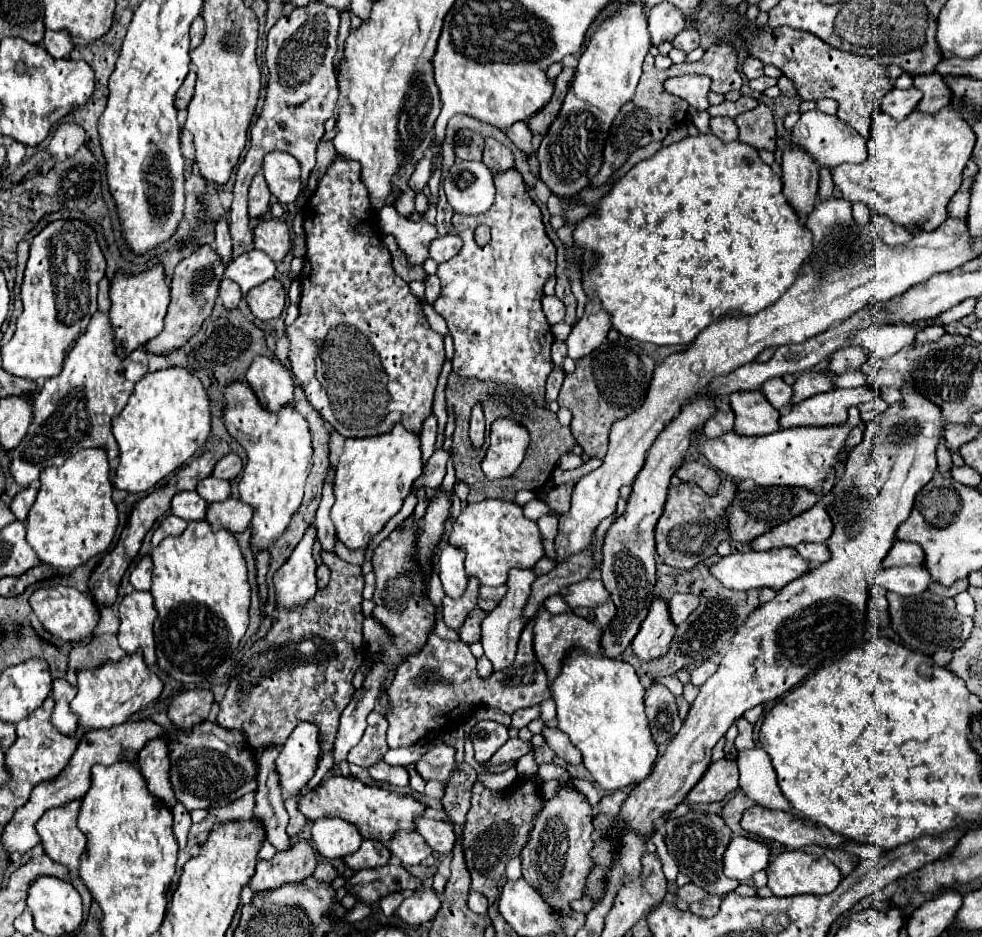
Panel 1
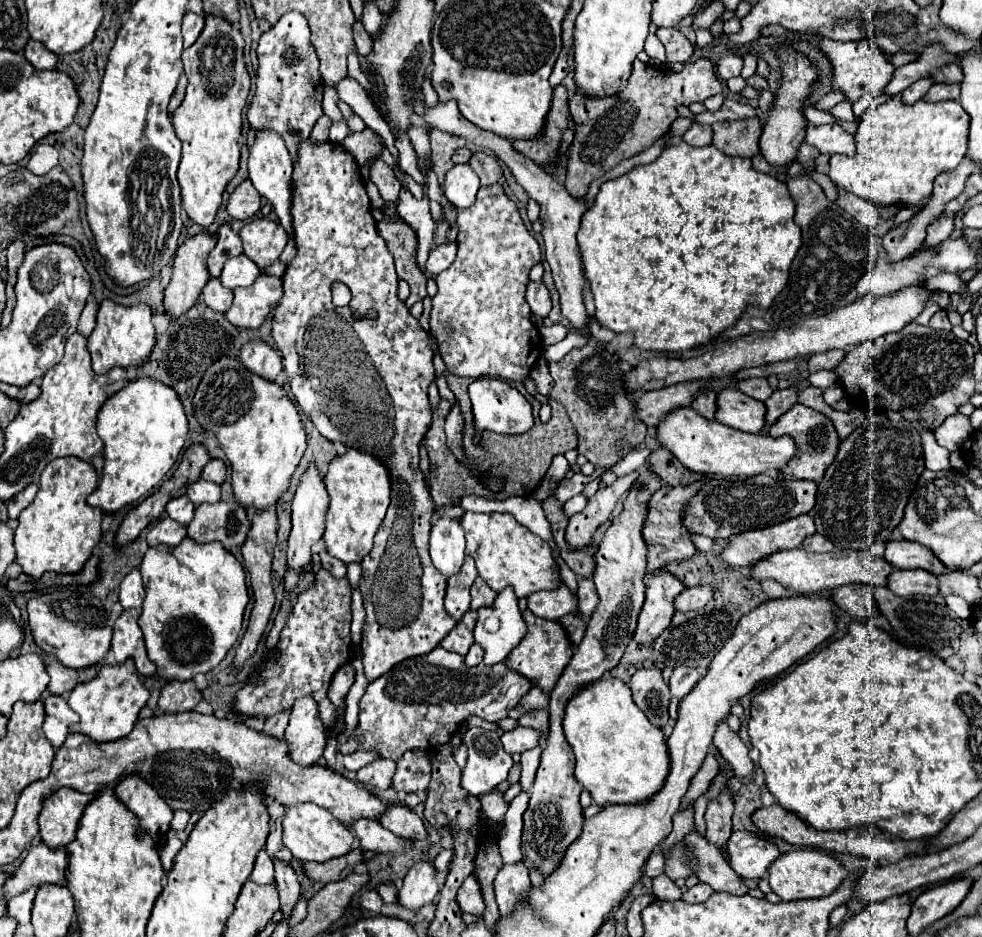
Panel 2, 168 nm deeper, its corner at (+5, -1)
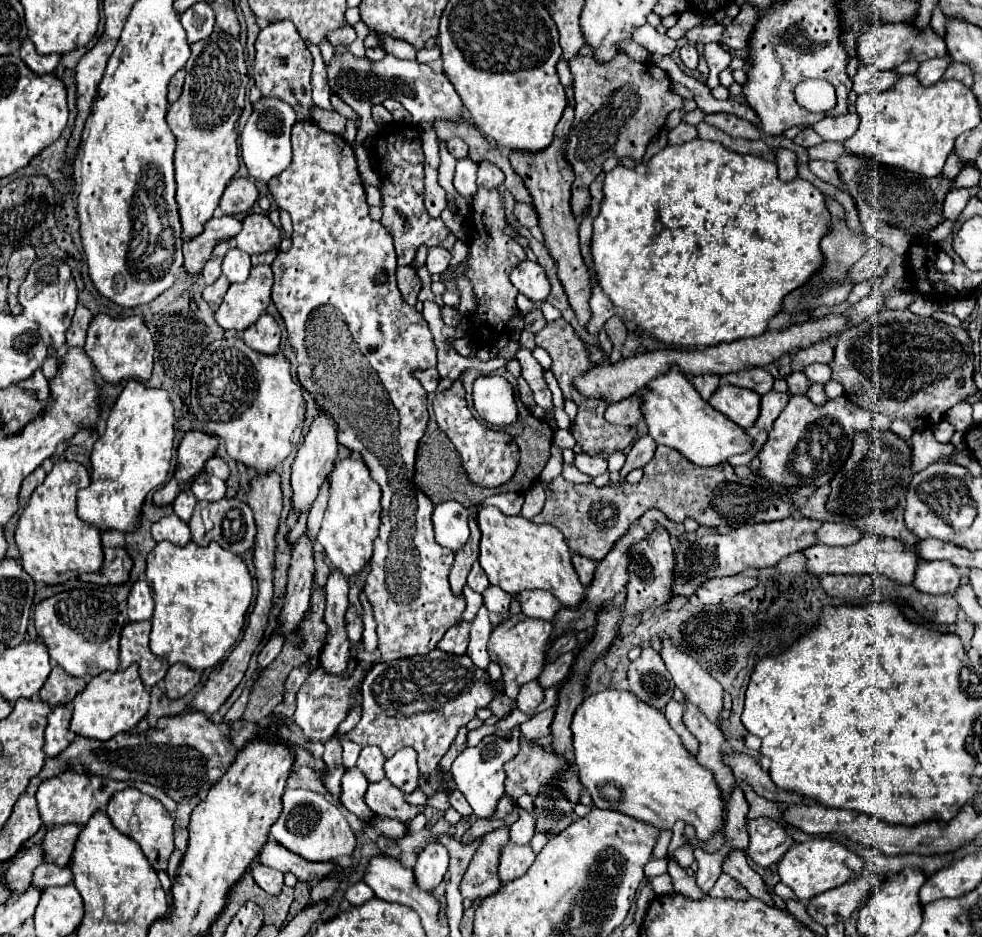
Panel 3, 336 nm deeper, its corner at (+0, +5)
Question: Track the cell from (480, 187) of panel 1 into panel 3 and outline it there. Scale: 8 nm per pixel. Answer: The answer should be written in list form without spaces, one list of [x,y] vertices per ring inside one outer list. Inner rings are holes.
[[[464,157],[456,163],[456,173],[454,173],[454,189],[462,197],[472,197],[478,189],[476,185],[476,163],[470,157]]]

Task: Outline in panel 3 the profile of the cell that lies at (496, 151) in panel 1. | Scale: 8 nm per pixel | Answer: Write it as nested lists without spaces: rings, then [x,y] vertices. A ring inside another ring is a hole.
[[[480,161],[480,163],[478,163],[478,185],[480,185],[480,187],[494,189],[494,187],[498,187],[502,181],[504,181],[504,173],[502,173],[496,165],[492,165],[492,163],[488,163],[488,161]]]

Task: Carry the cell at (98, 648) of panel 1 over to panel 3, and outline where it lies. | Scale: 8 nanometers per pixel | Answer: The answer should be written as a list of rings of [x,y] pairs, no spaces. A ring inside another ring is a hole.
[[[56,665],[48,681],[44,683],[44,689],[40,689],[40,699],[50,707],[56,707],[60,703],[72,703],[72,699],[80,689],[84,689],[84,685],[86,677],[72,677],[60,665]]]

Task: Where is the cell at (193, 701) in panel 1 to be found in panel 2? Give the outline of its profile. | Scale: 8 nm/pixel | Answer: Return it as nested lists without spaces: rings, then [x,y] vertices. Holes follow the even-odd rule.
[[[169,681],[161,689],[159,709],[165,713],[183,713],[183,711],[191,711],[201,699],[203,697],[195,689],[193,681]]]

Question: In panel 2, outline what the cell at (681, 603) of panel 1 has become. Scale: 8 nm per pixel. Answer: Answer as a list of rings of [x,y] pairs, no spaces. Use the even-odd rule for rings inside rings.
[[[697,585],[683,589],[683,593],[675,599],[675,609],[677,611],[693,611],[693,609],[703,609],[709,601],[713,599],[713,587],[711,585]]]

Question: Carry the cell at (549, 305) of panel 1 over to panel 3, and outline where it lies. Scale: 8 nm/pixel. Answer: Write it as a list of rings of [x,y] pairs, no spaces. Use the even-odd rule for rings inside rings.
[[[534,261],[520,263],[512,271],[512,283],[522,295],[526,295],[534,303],[546,301],[550,295],[550,281],[546,277],[546,271]]]

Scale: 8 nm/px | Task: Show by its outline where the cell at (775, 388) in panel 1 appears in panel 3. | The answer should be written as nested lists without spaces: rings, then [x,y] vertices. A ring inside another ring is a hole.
[[[762,367],[730,373],[730,375],[726,375],[726,379],[728,379],[728,383],[732,383],[736,387],[746,387],[746,389],[756,391],[758,395],[766,395],[774,383],[774,377]]]

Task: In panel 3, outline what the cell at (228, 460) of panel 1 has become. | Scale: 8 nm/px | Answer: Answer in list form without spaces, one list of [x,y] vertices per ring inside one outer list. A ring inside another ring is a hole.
[[[212,457],[208,463],[206,463],[206,473],[210,473],[210,475],[216,475],[216,477],[220,477],[220,479],[228,479],[228,475],[230,475],[230,469],[228,469],[228,465],[220,459],[220,457]]]

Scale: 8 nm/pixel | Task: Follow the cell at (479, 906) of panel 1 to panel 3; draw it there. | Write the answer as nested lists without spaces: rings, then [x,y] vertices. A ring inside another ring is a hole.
[[[504,825],[484,835],[484,841],[478,847],[476,855],[472,857],[470,867],[466,869],[460,885],[460,893],[464,899],[470,901],[486,899],[502,887],[498,879],[498,863],[506,841],[508,841],[508,827]]]

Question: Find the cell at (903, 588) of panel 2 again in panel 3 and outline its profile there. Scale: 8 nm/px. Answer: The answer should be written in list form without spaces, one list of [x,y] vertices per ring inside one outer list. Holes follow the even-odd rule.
[[[918,561],[912,585],[930,595],[950,595],[960,583],[960,573],[950,561]]]

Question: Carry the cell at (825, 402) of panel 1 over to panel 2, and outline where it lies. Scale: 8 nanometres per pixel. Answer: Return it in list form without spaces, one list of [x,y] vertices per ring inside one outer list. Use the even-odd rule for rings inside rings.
[[[795,403],[785,415],[781,415],[779,421],[775,425],[771,425],[769,435],[771,437],[789,435],[795,441],[795,445],[797,445],[797,451],[799,453],[795,455],[795,459],[791,459],[791,463],[787,463],[787,467],[781,467],[783,477],[807,479],[807,481],[815,481],[815,483],[819,483],[819,479],[823,479],[825,469],[835,459],[837,449],[839,449],[839,443],[841,443],[835,427],[833,427],[833,423],[825,415],[821,415],[821,413],[805,407],[801,403]]]

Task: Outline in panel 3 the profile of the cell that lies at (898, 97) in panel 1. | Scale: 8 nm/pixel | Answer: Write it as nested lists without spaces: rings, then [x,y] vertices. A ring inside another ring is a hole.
[[[950,57],[924,61],[924,63],[920,63],[920,69],[918,69],[916,77],[918,77],[918,81],[920,81],[924,87],[934,85],[936,81],[940,81],[940,77],[944,75],[944,71],[946,71],[948,65],[950,65]]]

